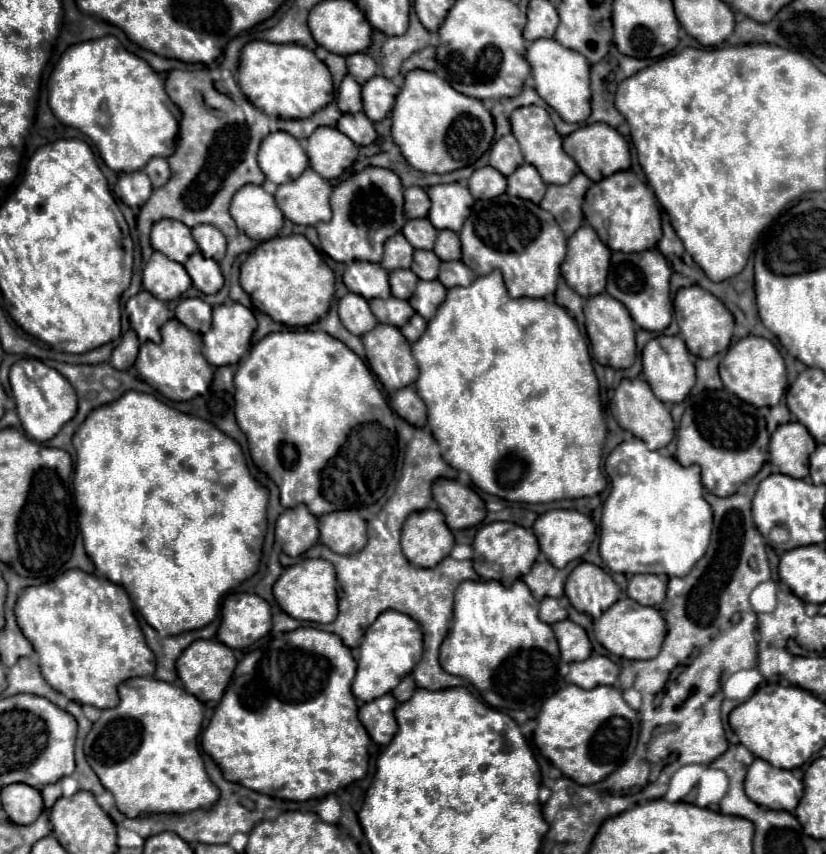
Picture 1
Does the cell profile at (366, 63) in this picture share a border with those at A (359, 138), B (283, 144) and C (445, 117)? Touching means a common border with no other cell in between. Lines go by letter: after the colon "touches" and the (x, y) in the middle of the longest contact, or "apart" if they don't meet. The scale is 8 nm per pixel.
A: apart
B: apart
C: apart

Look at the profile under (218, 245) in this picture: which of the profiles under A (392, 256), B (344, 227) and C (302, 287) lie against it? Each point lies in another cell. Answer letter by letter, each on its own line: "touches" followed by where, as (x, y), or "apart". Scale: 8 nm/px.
A: apart
B: apart
C: apart

